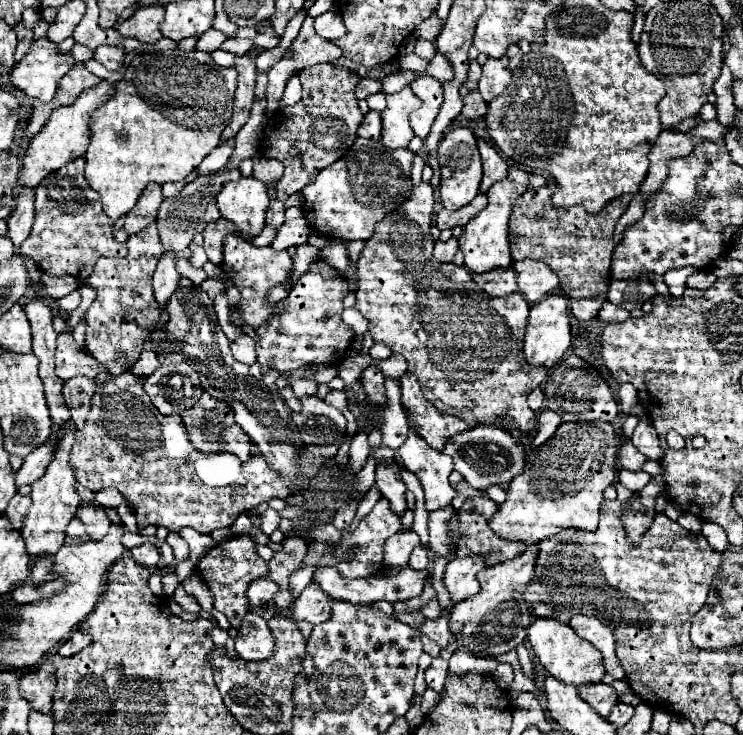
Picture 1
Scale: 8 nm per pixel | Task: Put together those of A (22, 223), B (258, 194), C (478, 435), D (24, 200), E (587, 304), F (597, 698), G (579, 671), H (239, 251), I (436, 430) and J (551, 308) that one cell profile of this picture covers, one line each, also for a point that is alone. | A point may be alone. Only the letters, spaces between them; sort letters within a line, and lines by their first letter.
A D
B
C
E
F
G
H
I
J

